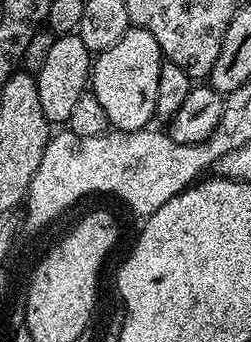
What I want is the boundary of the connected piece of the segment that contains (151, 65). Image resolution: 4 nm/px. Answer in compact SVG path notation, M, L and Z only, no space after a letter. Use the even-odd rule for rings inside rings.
M137 28L127 30L116 44L112 44L112 48L101 51L93 59L89 85L115 131L144 130L153 123L150 121L155 121L156 87L163 61L156 36Z

